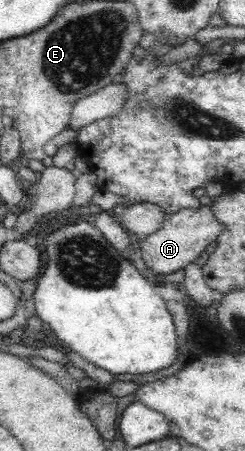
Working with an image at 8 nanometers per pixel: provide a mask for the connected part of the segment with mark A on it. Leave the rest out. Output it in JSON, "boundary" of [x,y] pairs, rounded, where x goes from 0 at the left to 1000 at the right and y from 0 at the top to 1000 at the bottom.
{"boundary":[[[861,452],[739,463],[702,472],[641,514],[608,521],[600,537],[584,537],[576,563],[604,594],[633,608],[698,608],[747,596],[771,581],[804,576],[820,559],[902,519],[910,508],[914,501],[873,483]]]}

